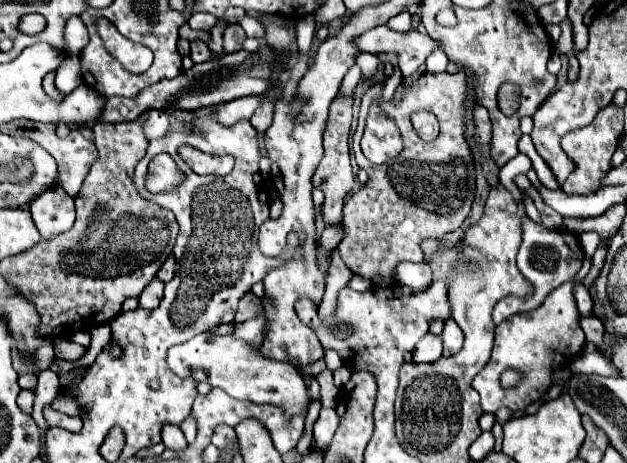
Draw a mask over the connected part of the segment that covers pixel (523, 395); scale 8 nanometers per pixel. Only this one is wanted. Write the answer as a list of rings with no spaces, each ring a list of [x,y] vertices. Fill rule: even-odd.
[[[585,258],[583,266],[575,274],[575,278],[561,284],[559,288],[555,288],[551,292],[551,296],[547,296],[547,300],[537,310],[513,316],[511,320],[505,320],[503,324],[499,324],[495,328],[495,346],[493,346],[491,360],[473,378],[473,388],[481,394],[483,412],[495,414],[501,406],[505,406],[513,412],[525,410],[529,404],[537,402],[547,392],[555,366],[571,364],[583,352],[585,334],[579,326],[581,314],[577,310],[573,288],[575,288],[577,280],[583,280],[587,276],[589,268],[591,268],[591,258]],[[505,368],[519,368],[525,374],[523,382],[519,382],[519,386],[515,386],[515,388],[503,390],[499,384],[499,376]]]

